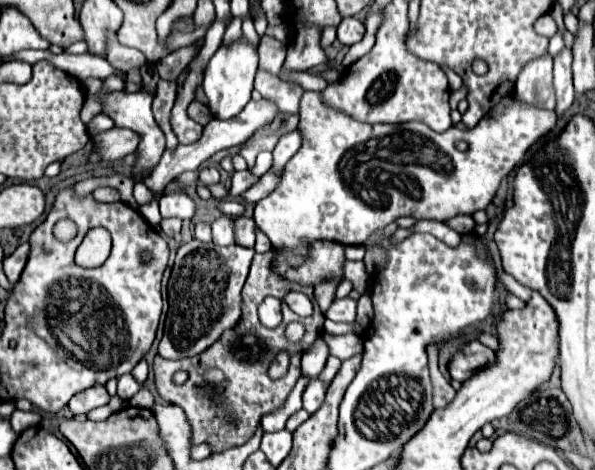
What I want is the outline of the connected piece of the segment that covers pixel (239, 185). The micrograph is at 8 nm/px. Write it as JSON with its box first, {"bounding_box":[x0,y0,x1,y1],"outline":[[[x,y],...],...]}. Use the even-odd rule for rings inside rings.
{"bounding_box":[230,171,258,199],"outline":[[[236,171],[232,175],[232,187],[230,187],[230,199],[238,199],[248,187],[252,187],[258,179],[254,179],[248,171]]]}

